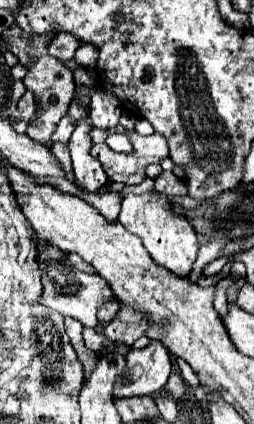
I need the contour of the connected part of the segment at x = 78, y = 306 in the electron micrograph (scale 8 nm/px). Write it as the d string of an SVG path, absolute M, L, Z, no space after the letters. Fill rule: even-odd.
M36 243L36 247L38 247L38 263L44 263L44 269L40 275L42 287L44 287L40 303L44 307L60 311L62 315L70 315L70 317L78 319L84 327L96 327L98 325L98 317L96 317L98 307L112 299L112 289L108 287L108 283L100 275L82 273L76 267L72 267L72 263L68 261L68 255L64 251L60 251L58 247L42 245L42 243Z

